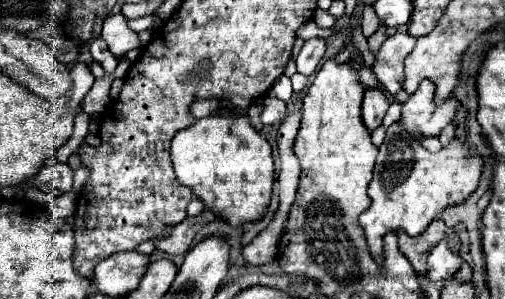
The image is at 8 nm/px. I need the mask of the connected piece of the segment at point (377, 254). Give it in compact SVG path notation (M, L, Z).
M400 122L388 126L376 158L374 178L368 188L372 206L360 214L360 224L372 256L378 262L382 260L382 236L386 232L396 232L402 228L408 236L418 236L446 206L466 200L476 190L482 170L484 158L462 138L454 138L448 146L434 154L428 152L418 140L412 140L412 134L404 132Z

